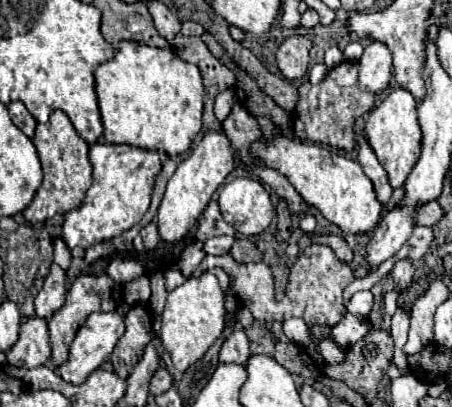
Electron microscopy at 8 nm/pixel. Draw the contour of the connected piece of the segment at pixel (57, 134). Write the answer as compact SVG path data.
M53 111L47 123L37 125L33 143L43 165L43 183L37 189L29 207L23 211L23 217L29 223L39 223L57 213L65 215L67 211L83 203L83 197L91 187L91 163L87 157L89 143L75 131L75 127L71 125L69 117L63 111Z

